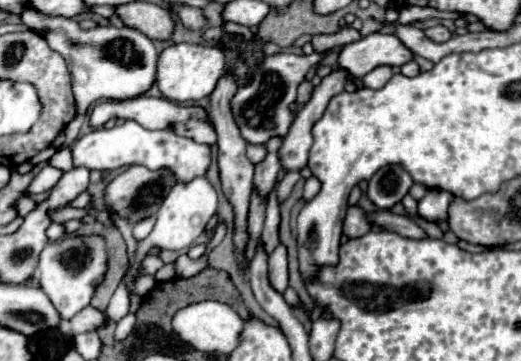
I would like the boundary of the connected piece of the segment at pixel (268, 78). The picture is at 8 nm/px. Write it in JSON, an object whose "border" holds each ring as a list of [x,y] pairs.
{"border":[[[314,51],[312,55],[270,55],[262,61],[262,65],[254,71],[254,81],[246,87],[240,87],[238,93],[232,99],[232,113],[236,119],[236,125],[246,141],[252,145],[266,145],[274,137],[286,137],[290,125],[296,119],[296,111],[290,109],[292,103],[296,103],[296,89],[306,79],[308,71],[316,67],[326,53]]]}

